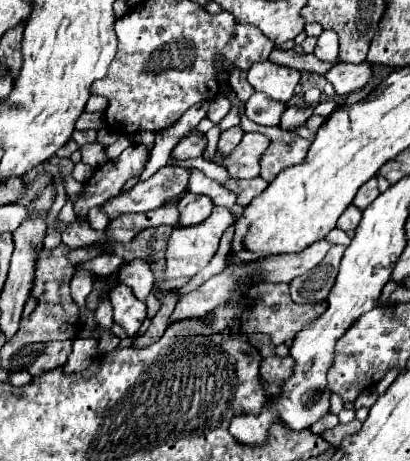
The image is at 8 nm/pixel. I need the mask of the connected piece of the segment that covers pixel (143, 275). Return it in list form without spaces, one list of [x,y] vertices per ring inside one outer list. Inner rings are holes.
[[[134,259],[134,261],[126,263],[126,265],[118,271],[116,281],[128,285],[140,301],[146,301],[146,297],[152,293],[154,275],[152,275],[152,271],[150,271],[150,265],[148,265],[144,259]]]

